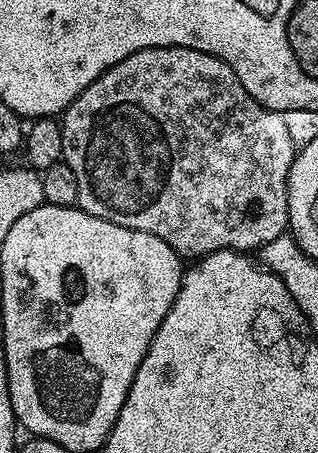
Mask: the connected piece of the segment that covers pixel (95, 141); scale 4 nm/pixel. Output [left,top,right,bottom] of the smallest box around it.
[59,46,298,260]

